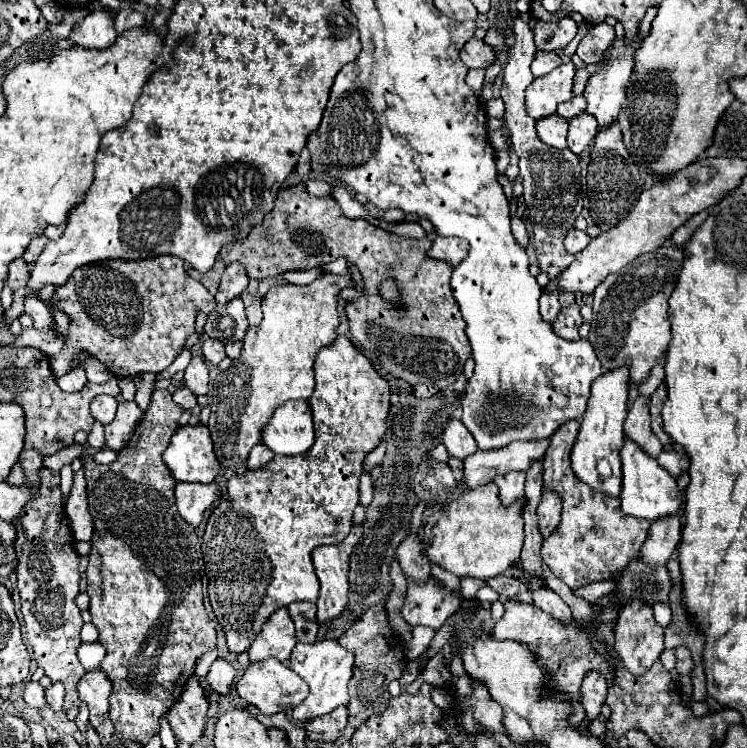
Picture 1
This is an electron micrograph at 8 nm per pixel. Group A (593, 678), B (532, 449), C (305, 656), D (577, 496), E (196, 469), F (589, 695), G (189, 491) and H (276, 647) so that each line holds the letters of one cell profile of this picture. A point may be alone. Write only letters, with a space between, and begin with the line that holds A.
A F
B
C
D
E
G
H

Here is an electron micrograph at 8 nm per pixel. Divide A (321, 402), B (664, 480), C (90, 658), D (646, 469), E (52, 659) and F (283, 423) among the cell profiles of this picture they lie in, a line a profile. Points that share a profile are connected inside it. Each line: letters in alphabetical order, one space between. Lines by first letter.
A
B D
C
E
F

